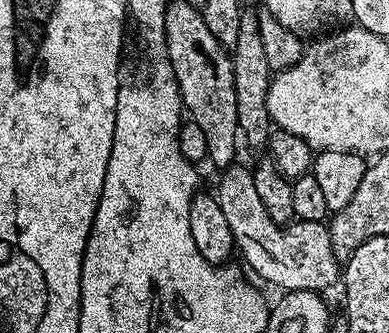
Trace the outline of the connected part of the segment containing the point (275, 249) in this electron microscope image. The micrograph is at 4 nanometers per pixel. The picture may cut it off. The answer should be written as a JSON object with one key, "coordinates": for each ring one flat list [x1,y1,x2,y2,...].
{"coordinates":[[233,163,219,176,220,186,214,189,214,196,222,207,222,215,226,215,226,223,230,223,230,231,234,231,239,256,244,256,243,264,249,270,252,268,262,280,277,285,280,291,325,291,335,281,337,284,342,265,332,253,327,224,297,219,290,225,275,225,270,215,266,215,266,207,262,207,262,198,247,168]]}

